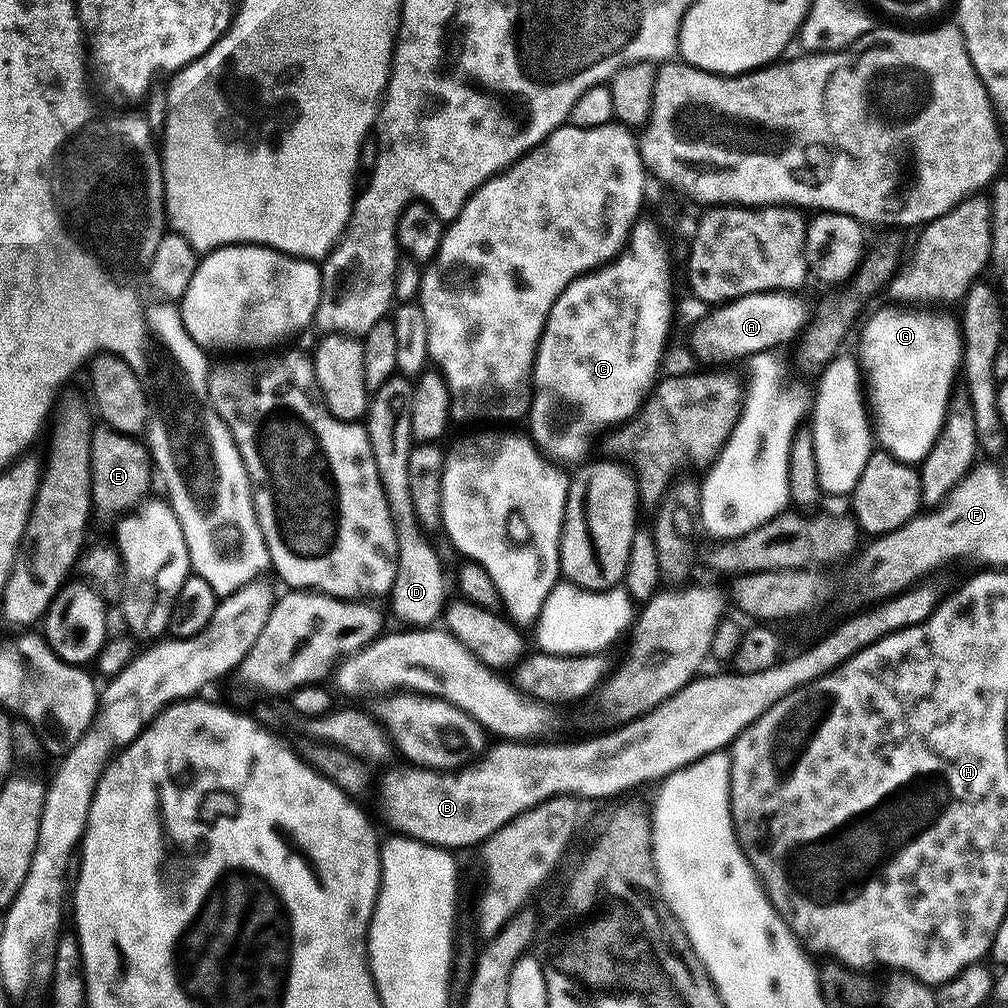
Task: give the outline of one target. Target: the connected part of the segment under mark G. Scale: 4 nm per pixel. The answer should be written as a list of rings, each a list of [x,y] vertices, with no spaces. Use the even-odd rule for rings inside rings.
[[[912,306],[880,308],[864,324],[860,332],[858,363],[866,385],[866,403],[874,421],[874,440],[883,451],[889,452],[904,464],[919,465],[930,454],[944,424],[948,405],[953,399],[952,383],[957,383],[964,359],[964,338],[955,315],[940,312],[937,316],[923,316]]]

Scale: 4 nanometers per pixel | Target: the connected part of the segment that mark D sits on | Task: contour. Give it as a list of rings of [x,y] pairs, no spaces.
[[[394,375],[371,397],[366,413],[366,427],[370,438],[370,450],[374,450],[374,466],[378,466],[378,478],[386,494],[390,518],[394,522],[394,534],[398,542],[398,558],[394,586],[390,593],[392,612],[408,628],[427,628],[441,619],[446,607],[444,600],[444,564],[436,553],[436,548],[427,540],[425,529],[420,527],[414,514],[414,498],[410,498],[410,454],[414,447],[412,439],[412,386],[407,376]]]

